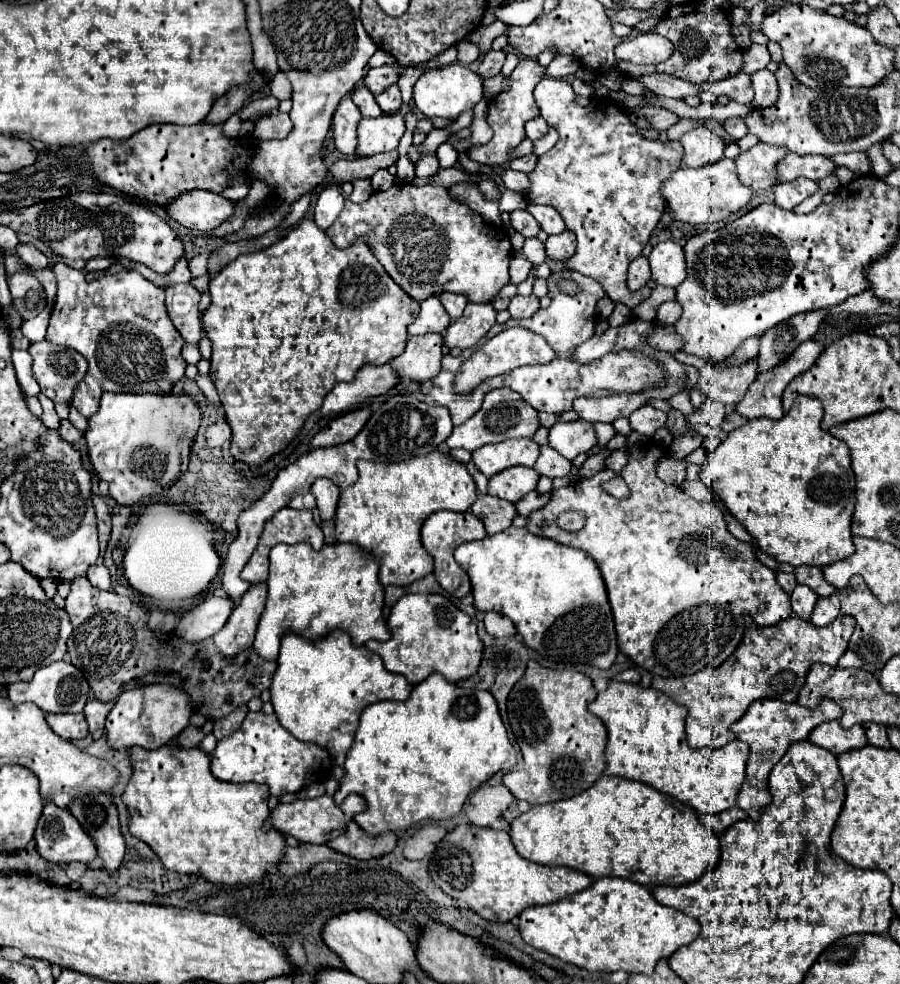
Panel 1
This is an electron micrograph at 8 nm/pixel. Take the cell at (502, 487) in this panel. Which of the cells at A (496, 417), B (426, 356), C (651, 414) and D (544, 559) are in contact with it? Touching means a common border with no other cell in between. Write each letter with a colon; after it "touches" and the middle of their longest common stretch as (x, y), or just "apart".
A: apart
B: apart
C: apart
D: apart

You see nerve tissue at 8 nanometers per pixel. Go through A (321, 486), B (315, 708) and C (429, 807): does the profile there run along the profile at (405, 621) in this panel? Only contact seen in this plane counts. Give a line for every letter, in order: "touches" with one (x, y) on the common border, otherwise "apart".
A: apart
B: touches (386, 668)
C: touches (436, 673)

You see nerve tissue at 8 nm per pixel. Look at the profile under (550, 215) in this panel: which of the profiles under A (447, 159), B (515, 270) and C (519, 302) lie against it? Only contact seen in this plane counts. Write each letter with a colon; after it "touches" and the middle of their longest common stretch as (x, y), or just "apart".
A: apart
B: apart
C: apart

